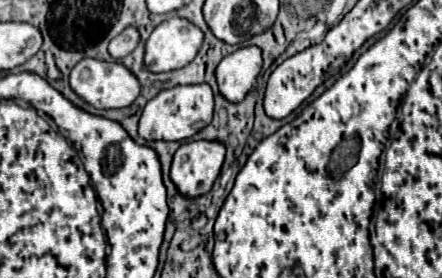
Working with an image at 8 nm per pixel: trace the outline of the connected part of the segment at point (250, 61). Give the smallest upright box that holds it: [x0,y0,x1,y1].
[216,46,262,102]

